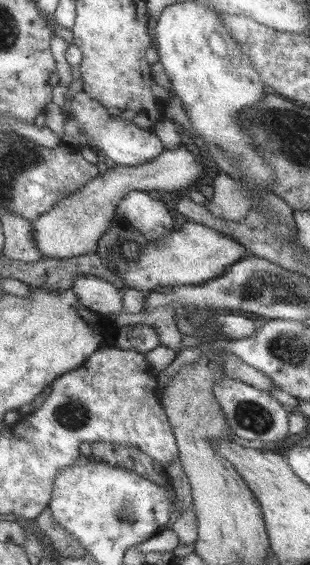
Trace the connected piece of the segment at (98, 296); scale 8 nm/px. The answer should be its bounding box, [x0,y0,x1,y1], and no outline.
[72,275,124,316]

